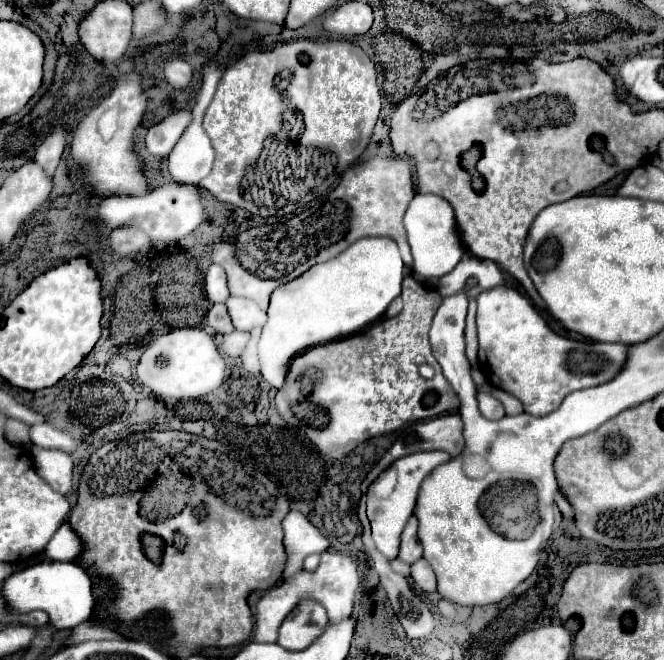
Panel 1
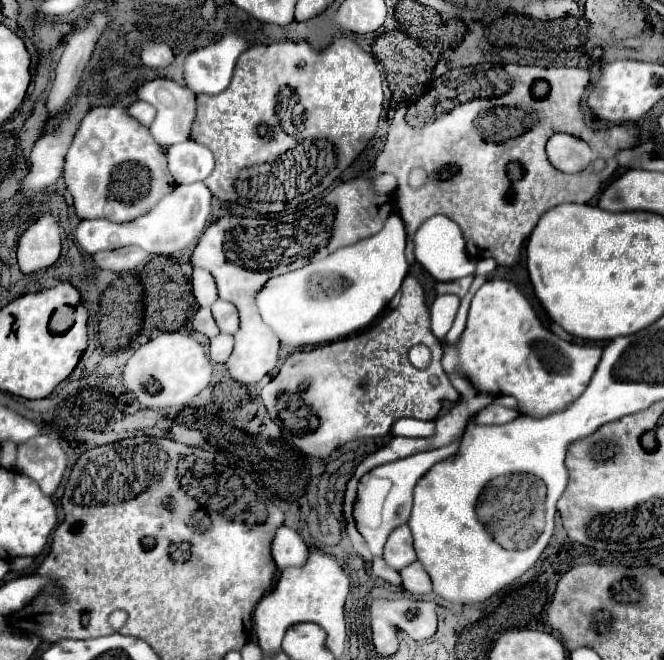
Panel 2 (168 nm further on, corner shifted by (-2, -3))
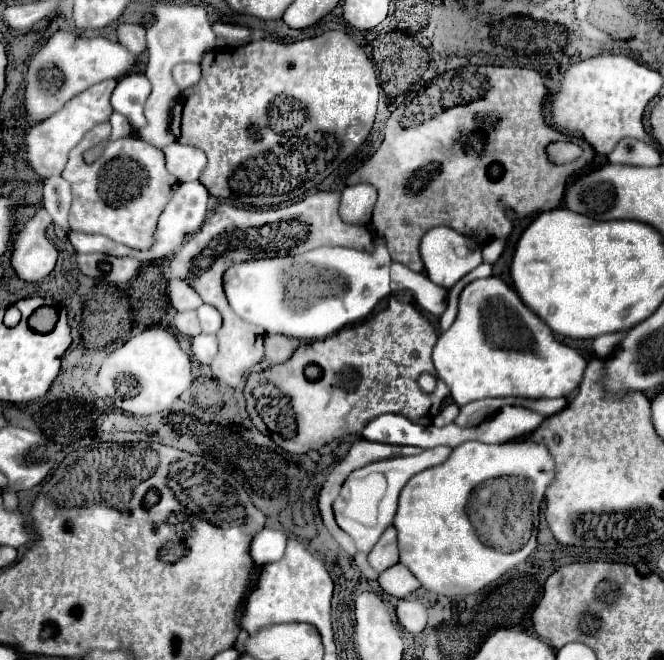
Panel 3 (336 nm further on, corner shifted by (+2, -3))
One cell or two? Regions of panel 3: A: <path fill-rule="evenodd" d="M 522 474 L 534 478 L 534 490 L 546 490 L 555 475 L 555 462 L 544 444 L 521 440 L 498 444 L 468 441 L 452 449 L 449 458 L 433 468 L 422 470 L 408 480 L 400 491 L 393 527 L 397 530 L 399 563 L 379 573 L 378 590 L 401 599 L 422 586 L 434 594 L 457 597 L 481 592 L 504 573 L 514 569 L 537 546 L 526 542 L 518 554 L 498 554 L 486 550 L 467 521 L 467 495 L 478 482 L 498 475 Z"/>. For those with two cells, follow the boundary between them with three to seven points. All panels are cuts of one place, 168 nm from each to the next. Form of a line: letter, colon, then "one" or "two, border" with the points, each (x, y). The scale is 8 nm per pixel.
A: two, border (399, 563), (411, 573), (421, 585)

